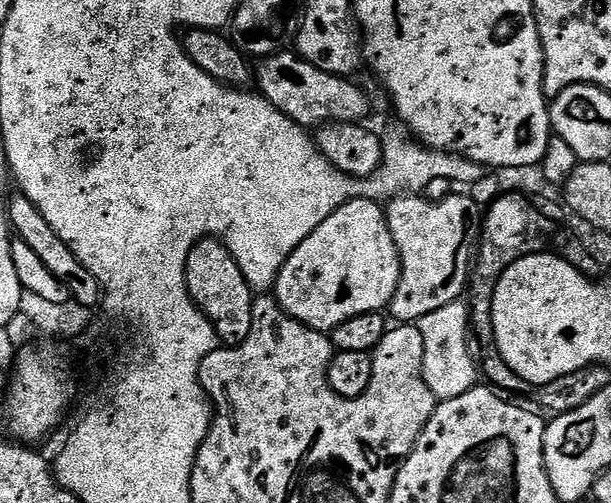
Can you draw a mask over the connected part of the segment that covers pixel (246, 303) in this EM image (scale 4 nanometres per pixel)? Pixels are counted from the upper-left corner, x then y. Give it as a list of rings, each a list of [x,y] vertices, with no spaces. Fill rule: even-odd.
[[[217,238],[200,240],[188,254],[186,263],[186,285],[190,297],[209,320],[210,325],[223,345],[233,346],[244,342],[252,331],[255,293],[244,278],[236,258],[227,250],[226,245]]]

